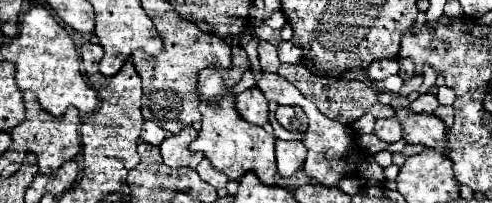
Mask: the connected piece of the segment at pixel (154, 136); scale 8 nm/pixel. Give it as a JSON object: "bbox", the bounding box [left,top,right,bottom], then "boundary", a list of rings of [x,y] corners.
{"bbox":[141,122,167,144],"boundary":[[[145,122],[143,124],[143,132],[141,132],[141,140],[147,144],[161,144],[163,138],[167,138],[167,132],[157,124],[157,122]]]}

